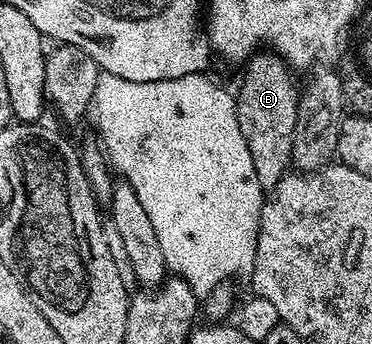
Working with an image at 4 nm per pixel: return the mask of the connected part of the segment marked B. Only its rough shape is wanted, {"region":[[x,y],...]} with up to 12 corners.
{"region":[[257,52],[236,91],[239,132],[262,191],[293,161],[299,86]]}

